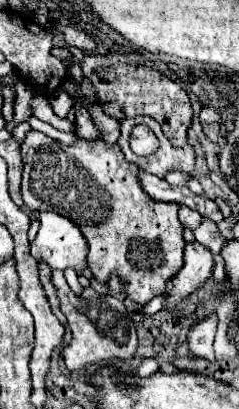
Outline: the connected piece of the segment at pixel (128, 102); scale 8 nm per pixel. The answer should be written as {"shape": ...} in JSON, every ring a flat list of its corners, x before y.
{"shape":[[99,53,83,55,81,69,83,75,93,83,97,91,97,103,101,105,105,115,115,117,117,121,133,119,137,115,149,115,161,125,165,137,173,147,183,147,187,143,187,129,191,125,191,103,189,95,173,79,155,69,127,65]]}

